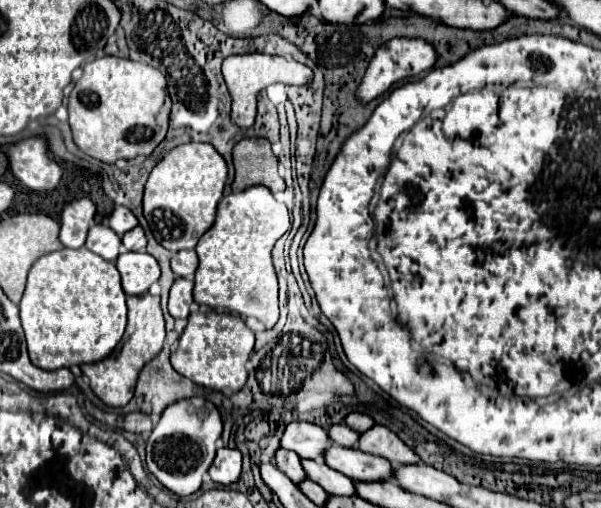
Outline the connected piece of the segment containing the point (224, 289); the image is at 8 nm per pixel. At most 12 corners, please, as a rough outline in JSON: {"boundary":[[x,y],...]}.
{"boundary":[[263,185],[219,201],[193,299],[279,319],[271,249],[291,217]]}

